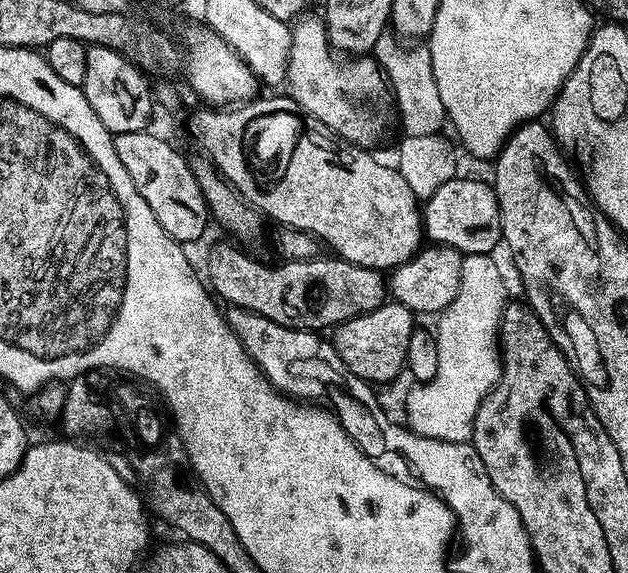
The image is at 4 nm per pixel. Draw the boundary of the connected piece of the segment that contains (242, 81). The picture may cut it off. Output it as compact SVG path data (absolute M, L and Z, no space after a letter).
M206 25L199 26L190 28L184 35L184 41L186 43L186 63L184 65L184 71L188 74L188 83L192 86L193 93L198 98L205 99L208 102L205 104L211 105L216 109L224 109L229 105L251 103L258 95L258 91L256 91L256 87L258 88L258 80L255 73L226 45L226 41L222 41L222 37L218 37L218 33L214 33Z

